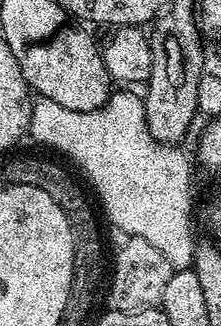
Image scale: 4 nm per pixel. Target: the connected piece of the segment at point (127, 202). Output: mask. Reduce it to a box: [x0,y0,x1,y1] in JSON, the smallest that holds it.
[28,89,196,269]

